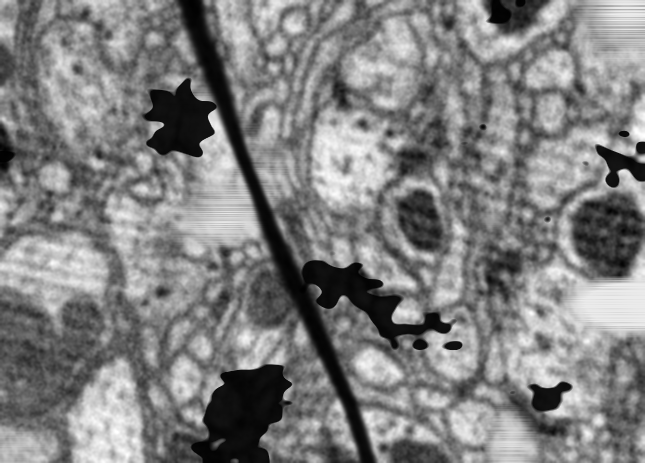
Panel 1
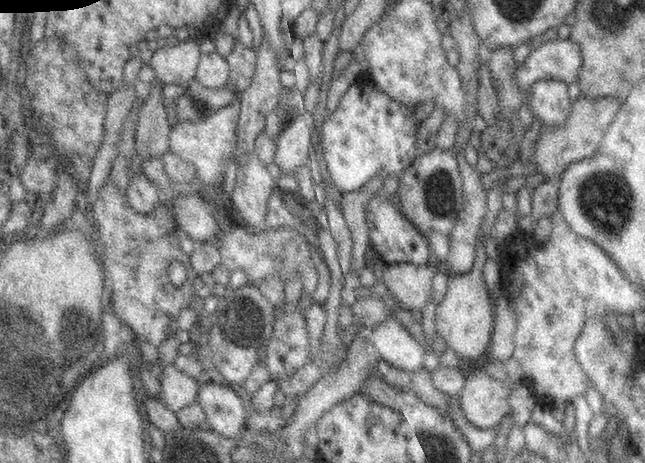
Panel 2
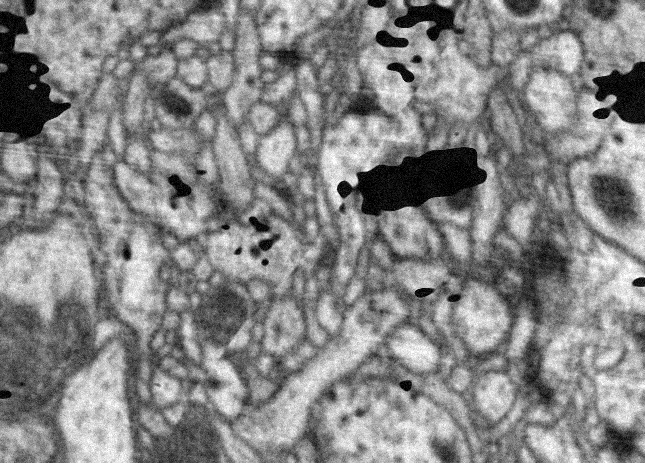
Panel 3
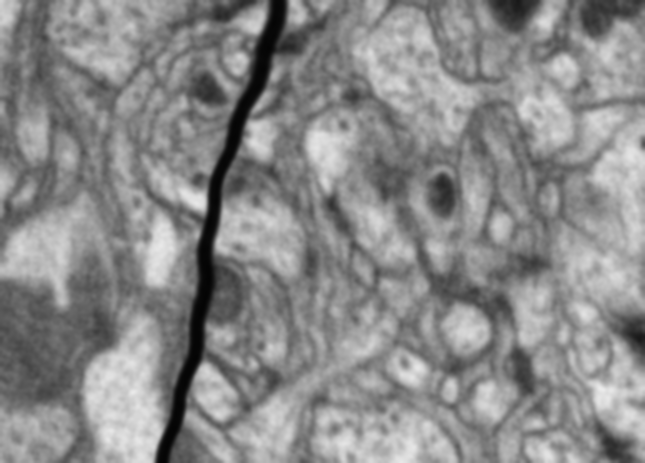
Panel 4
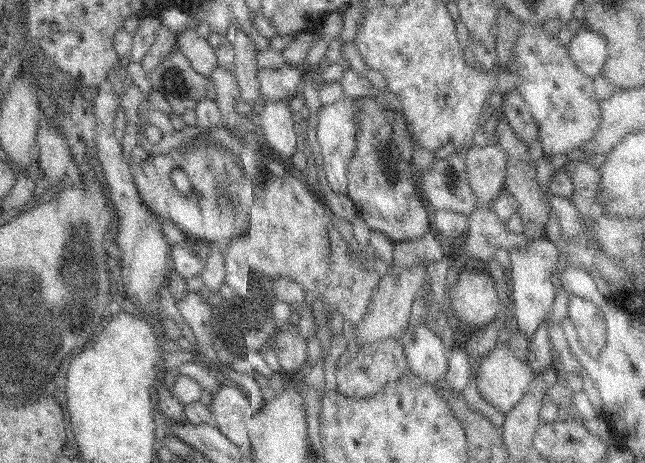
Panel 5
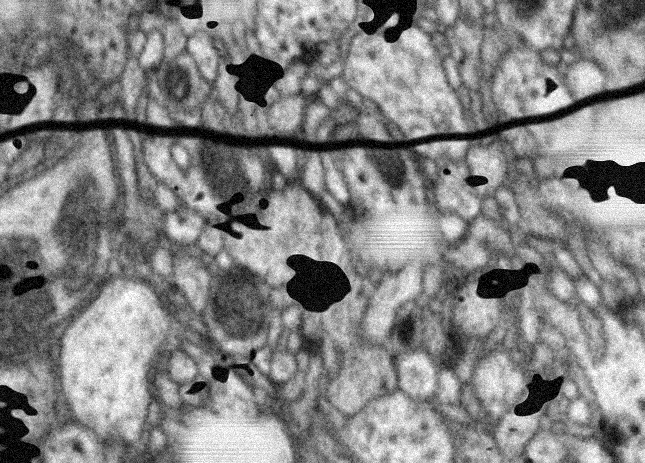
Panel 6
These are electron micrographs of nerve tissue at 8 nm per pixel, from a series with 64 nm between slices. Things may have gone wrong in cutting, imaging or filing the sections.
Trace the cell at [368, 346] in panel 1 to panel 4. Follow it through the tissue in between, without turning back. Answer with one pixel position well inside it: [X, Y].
[409, 371]

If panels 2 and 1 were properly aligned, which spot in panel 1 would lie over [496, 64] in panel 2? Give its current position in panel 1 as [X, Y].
[489, 73]

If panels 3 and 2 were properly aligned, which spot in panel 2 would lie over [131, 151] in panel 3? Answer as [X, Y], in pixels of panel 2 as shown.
[147, 151]

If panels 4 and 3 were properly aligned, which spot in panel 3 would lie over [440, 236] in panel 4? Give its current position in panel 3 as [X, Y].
[460, 220]

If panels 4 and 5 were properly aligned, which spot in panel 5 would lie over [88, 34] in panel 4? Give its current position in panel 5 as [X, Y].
[66, 31]

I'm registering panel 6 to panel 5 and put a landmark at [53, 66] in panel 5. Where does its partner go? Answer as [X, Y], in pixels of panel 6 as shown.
[74, 70]

